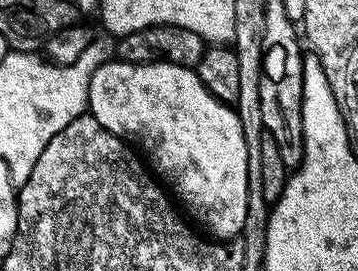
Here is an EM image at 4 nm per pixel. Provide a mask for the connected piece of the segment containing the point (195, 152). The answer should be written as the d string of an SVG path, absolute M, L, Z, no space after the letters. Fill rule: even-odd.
M162 61L107 62L89 81L87 105L90 115L109 133L139 143L138 150L149 163L151 158L150 166L164 180L171 179L176 193L183 198L182 206L187 206L216 240L242 236L247 207L247 154L241 121L228 104L207 92L192 68Z

